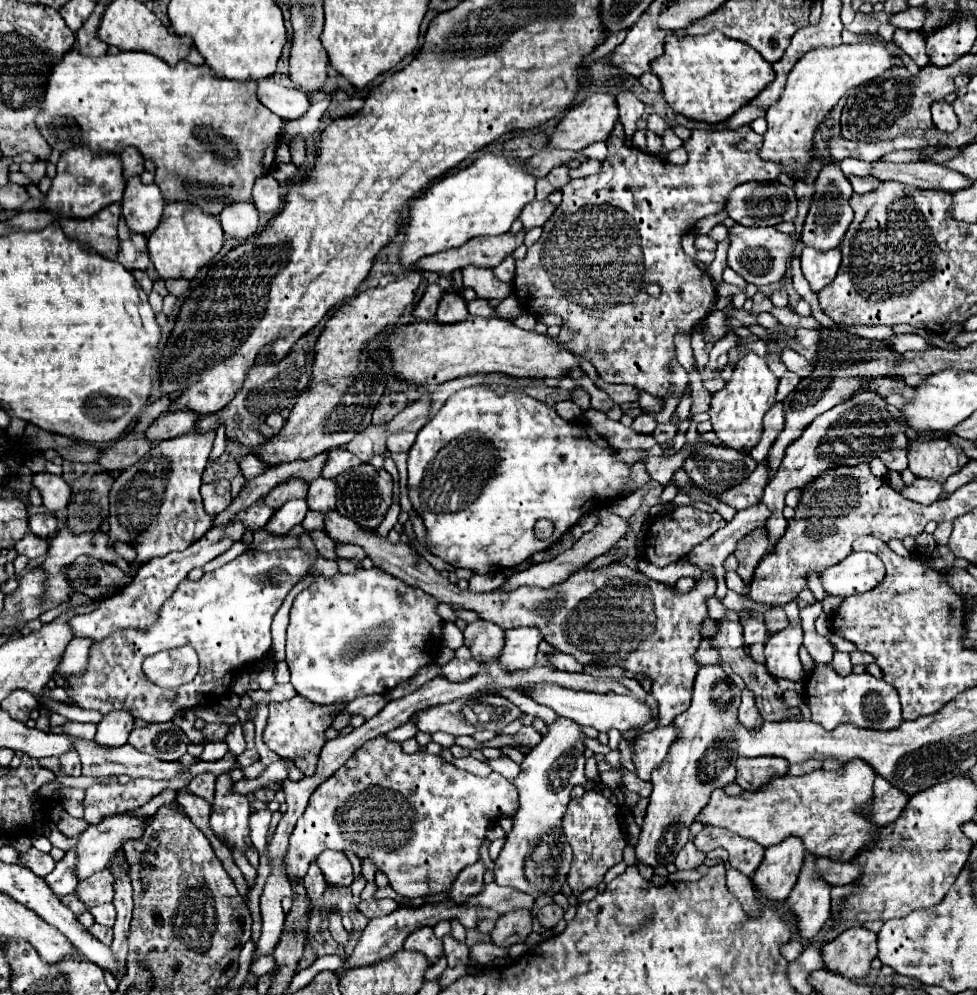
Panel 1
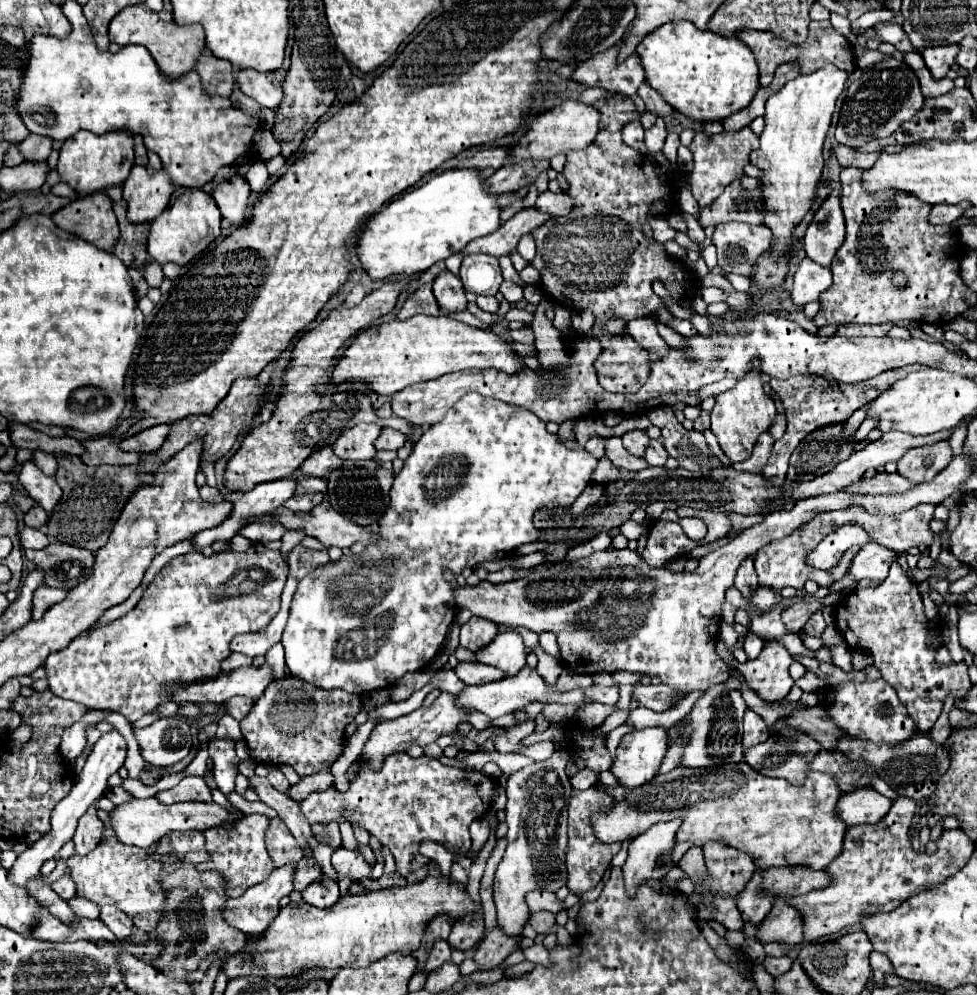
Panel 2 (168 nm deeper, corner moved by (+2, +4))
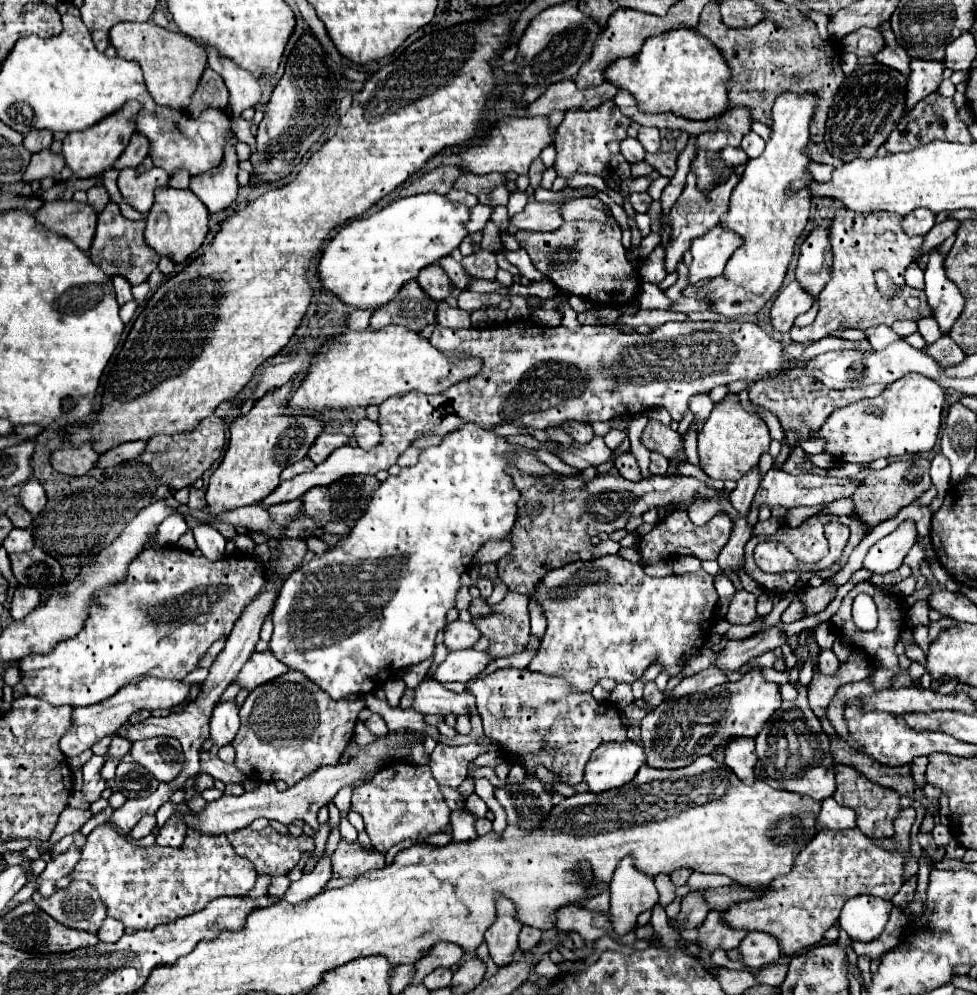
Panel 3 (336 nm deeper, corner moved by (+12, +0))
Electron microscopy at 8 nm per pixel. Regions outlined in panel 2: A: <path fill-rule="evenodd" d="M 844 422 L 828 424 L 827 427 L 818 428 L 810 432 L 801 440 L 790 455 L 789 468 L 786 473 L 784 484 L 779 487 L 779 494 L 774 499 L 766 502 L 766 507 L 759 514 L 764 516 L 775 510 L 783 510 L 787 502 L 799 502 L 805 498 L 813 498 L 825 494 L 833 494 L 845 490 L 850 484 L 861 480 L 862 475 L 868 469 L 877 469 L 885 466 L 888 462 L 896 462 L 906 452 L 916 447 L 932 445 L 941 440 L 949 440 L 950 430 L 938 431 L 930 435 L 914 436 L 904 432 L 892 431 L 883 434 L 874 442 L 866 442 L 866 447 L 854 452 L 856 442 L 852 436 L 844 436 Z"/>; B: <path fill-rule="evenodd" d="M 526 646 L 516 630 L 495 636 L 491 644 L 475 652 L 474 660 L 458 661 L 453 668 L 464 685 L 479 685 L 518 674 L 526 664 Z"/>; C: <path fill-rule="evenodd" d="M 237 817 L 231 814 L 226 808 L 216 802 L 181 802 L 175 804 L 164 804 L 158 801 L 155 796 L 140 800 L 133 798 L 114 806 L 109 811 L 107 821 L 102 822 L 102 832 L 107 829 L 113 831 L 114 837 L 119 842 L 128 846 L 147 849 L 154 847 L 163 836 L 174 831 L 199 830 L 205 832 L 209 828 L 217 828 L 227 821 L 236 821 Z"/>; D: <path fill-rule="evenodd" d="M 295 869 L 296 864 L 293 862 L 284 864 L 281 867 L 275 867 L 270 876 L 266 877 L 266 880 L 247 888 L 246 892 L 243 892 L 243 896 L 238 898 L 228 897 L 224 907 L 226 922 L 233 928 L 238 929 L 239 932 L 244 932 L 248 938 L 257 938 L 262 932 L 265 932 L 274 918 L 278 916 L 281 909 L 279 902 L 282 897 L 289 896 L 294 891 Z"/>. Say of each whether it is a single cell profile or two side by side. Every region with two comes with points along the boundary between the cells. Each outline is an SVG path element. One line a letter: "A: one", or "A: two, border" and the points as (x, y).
A: two, border (853, 451), (846, 459), (838, 462), (820, 475), (804, 480), (785, 481)
B: two, border (473, 660), (493, 665), (507, 675)
C: one
D: one

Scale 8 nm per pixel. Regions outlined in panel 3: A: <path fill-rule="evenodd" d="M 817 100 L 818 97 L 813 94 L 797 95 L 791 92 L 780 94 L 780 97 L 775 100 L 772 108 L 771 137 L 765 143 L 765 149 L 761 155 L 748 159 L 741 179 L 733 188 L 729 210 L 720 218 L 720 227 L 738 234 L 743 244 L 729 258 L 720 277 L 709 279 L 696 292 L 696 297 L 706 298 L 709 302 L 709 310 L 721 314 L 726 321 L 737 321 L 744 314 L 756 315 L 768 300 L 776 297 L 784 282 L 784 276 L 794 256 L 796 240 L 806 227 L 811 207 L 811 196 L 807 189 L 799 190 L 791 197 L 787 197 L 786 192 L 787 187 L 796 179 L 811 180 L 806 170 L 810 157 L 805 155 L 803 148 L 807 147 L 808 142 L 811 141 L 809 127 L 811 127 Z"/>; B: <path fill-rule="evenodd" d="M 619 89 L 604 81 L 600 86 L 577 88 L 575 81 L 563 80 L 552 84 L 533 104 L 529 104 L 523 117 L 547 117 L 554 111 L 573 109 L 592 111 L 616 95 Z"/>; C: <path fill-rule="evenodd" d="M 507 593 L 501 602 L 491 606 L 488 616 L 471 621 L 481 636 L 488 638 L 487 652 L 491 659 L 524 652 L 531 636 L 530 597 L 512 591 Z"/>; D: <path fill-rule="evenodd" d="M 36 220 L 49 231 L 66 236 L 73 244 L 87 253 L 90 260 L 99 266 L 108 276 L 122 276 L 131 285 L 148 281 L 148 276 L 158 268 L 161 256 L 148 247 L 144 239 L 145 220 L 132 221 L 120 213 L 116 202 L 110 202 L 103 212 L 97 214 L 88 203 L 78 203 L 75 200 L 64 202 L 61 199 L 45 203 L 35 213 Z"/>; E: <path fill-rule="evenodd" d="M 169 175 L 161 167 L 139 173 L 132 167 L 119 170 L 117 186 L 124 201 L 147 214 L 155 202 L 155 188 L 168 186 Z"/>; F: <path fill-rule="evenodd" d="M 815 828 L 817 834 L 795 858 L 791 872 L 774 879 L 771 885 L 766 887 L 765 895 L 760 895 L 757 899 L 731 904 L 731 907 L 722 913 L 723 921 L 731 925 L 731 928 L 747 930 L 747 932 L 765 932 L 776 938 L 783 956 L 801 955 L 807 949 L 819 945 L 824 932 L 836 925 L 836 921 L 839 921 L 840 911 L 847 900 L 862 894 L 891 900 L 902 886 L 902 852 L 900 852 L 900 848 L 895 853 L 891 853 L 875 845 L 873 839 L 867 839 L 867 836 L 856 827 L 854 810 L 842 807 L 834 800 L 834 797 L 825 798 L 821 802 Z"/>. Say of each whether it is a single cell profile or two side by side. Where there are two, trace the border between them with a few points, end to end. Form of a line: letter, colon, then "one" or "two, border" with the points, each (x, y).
A: one
B: one
C: one
D: two, border (98, 214), (96, 216), (95, 232), (87, 252)
E: one
F: two, border (855, 827), (847, 829), (821, 829), (817, 832)

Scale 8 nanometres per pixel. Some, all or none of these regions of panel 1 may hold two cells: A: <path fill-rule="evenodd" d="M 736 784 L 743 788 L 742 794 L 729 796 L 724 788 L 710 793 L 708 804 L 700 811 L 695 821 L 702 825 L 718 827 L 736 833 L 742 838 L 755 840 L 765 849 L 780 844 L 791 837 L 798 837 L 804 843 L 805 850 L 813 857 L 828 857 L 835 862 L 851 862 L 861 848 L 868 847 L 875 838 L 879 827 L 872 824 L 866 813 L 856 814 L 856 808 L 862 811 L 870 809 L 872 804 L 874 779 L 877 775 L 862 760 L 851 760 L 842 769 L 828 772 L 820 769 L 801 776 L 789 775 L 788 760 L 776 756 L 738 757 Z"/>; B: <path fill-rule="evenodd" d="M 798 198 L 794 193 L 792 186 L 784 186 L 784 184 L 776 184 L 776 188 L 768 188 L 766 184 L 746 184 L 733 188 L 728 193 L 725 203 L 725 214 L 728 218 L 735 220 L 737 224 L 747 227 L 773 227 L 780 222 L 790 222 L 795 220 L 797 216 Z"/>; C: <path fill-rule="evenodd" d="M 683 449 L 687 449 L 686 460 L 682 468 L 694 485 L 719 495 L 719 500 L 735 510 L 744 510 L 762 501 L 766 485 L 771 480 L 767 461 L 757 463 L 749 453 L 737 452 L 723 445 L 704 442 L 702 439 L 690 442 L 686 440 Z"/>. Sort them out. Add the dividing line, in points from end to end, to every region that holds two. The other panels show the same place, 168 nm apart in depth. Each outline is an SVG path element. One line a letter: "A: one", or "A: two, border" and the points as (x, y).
A: two, border (788, 775), (776, 776), (759, 788), (743, 790)
B: one
C: two, border (758, 463), (744, 479), (718, 494)

